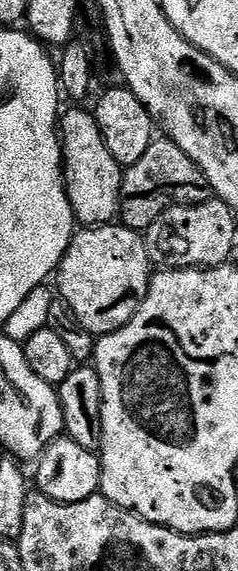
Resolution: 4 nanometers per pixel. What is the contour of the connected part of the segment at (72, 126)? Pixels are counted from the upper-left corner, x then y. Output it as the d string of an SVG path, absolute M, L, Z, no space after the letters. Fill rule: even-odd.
M74 106L71 112L63 111L60 116L60 139L62 142L62 171L66 178L66 193L74 211L74 219L82 226L105 226L113 224L119 219L118 204L122 200L122 174L123 165L112 158L112 150L104 142L100 134L98 119L93 111Z

